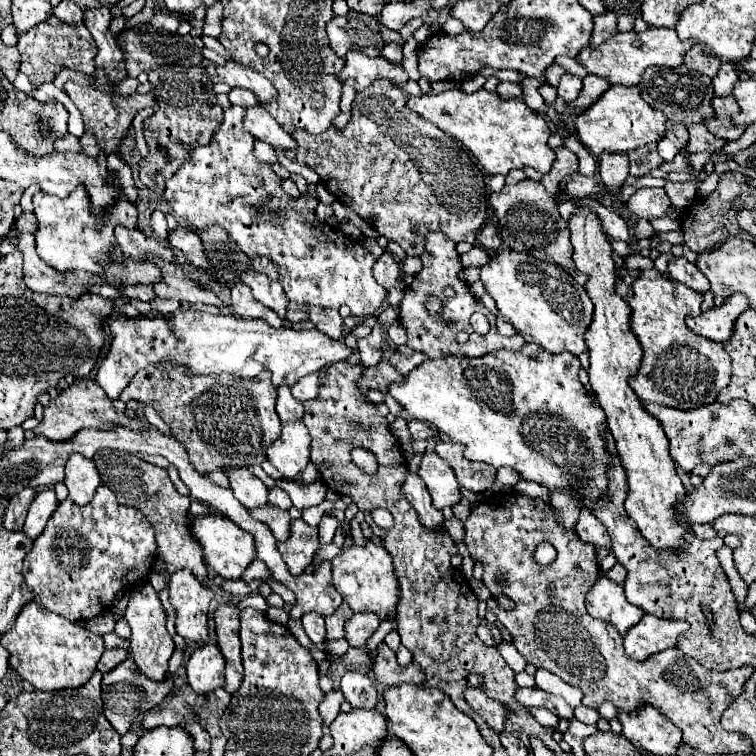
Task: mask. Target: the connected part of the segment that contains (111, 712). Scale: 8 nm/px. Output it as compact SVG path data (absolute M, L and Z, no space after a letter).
M126 656L114 670L104 674L104 680L102 680L104 714L106 714L108 722L116 728L116 732L126 734L140 714L148 712L150 708L154 708L158 702L162 702L168 696L168 692L172 690L172 684L174 684L174 680L170 676L168 676L168 682L148 680L146 676L142 676L142 672L138 672L138 666L134 664L132 656Z

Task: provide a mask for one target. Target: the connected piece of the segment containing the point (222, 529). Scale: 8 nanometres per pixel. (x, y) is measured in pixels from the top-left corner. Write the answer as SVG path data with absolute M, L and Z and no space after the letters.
M222 514L190 516L190 534L198 538L198 544L204 552L204 562L224 578L240 578L246 566L256 558L254 538L248 532L242 532L232 520L226 520L226 516Z

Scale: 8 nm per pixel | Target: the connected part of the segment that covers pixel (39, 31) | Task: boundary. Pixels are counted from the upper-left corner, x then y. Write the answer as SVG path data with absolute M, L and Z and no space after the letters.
M50 16L46 22L38 24L34 30L30 30L26 34L18 32L16 48L22 54L20 70L30 78L30 82L36 88L46 84L46 82L52 82L52 78L64 68L80 70L80 72L86 72L86 74L94 74L96 72L94 58L98 54L98 48L96 48L96 42L90 40L90 32L86 30L86 36L80 36L80 26L60 22L54 16Z

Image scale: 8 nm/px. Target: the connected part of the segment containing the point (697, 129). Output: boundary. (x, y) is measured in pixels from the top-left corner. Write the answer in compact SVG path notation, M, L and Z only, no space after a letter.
M694 124L688 128L688 150L690 152L716 152L720 150L726 142L722 138L716 138L708 132L708 128L704 124Z

